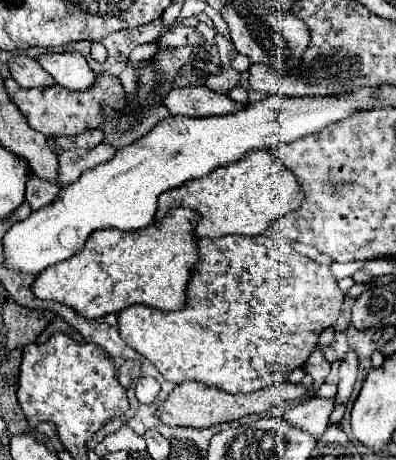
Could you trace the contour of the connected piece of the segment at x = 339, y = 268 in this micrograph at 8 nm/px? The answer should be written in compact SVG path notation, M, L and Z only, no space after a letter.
M351 261L351 263L333 263L333 265L331 265L331 271L333 271L333 275L335 275L337 279L343 279L343 277L351 277L353 273L361 271L365 263L367 263L367 261Z

